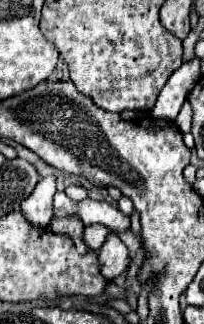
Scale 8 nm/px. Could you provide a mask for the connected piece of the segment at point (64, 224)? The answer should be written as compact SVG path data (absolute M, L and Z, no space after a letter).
M54 217L48 225L50 231L56 231L56 235L70 235L70 239L74 239L74 245L78 247L78 253L86 253L88 247L82 241L82 231L84 225L78 217Z

